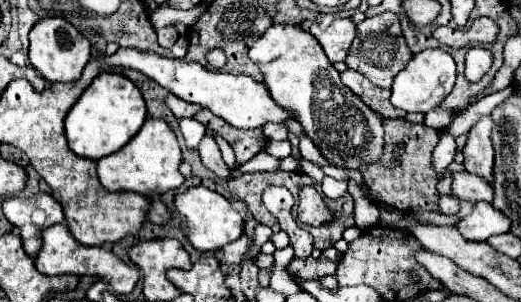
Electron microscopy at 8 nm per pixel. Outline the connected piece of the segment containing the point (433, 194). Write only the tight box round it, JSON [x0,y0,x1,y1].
[361,119,439,211]

